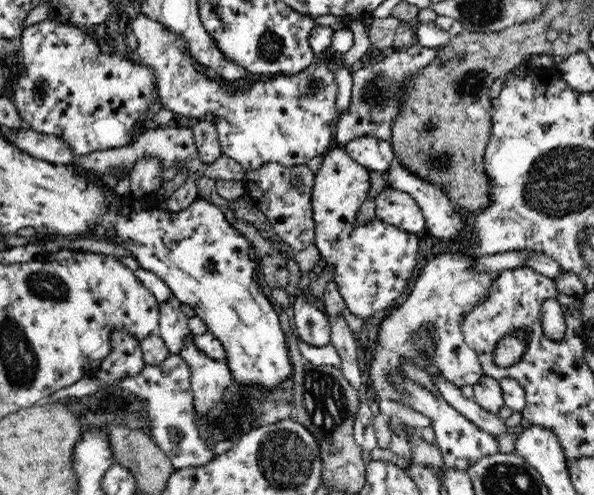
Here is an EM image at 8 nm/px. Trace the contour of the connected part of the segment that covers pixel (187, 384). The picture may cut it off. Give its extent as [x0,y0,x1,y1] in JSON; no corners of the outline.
[121,355,216,469]

